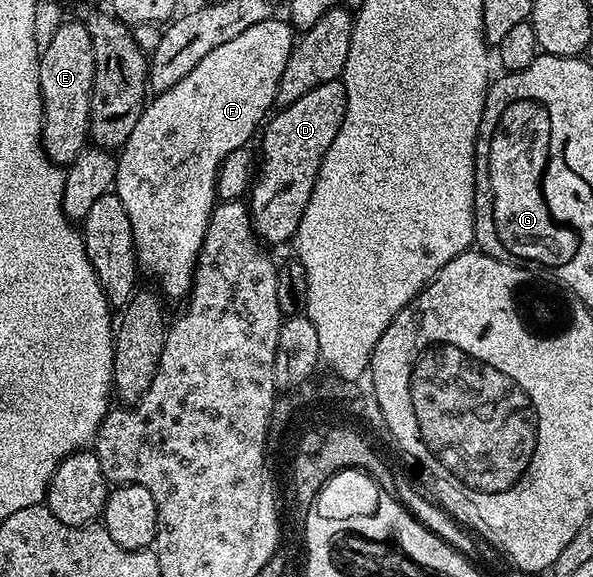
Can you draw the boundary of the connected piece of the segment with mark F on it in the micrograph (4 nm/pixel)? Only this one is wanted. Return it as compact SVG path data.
M268 18L258 21L253 26L249 26L249 30L237 34L237 38L233 38L233 42L225 42L221 46L217 46L217 50L209 50L209 54L205 54L205 58L201 58L201 62L197 62L197 66L193 66L193 70L189 70L189 74L185 74L185 78L181 78L181 82L177 82L177 86L169 86L169 90L152 95L149 103L144 107L141 118L137 118L137 126L133 126L133 134L129 134L129 138L118 153L119 165L113 191L116 196L121 198L121 206L125 206L125 214L129 214L129 222L133 226L135 259L138 260L140 269L146 275L148 272L159 283L158 291L168 301L170 301L169 299L182 301L190 293L191 283L195 281L195 263L199 261L199 251L205 242L205 230L209 226L209 218L217 203L215 183L221 162L233 150L250 145L252 143L251 135L255 131L255 135L260 131L261 125L268 119L272 109L276 107L277 82L281 82L281 73L285 71L285 62L289 62L289 54L297 36L292 25L286 19L283 19L284 21L275 19Z

